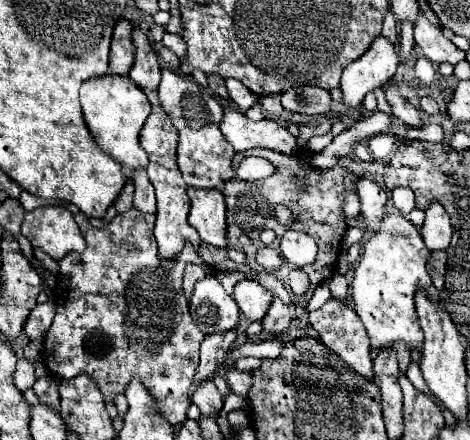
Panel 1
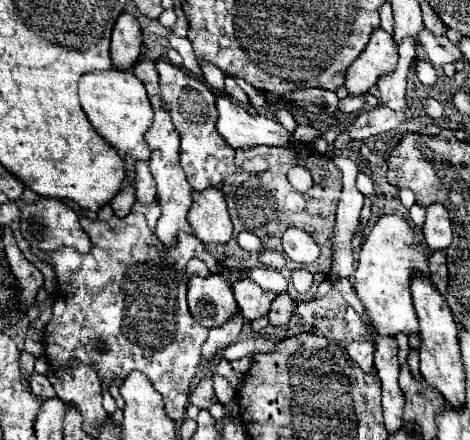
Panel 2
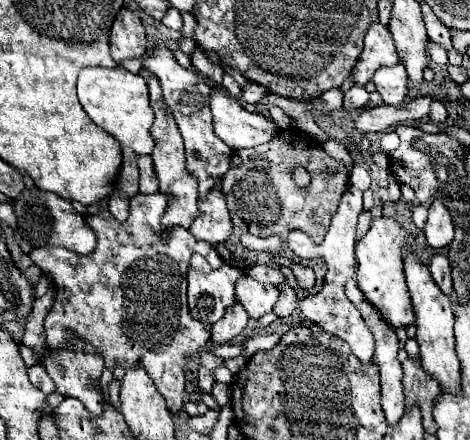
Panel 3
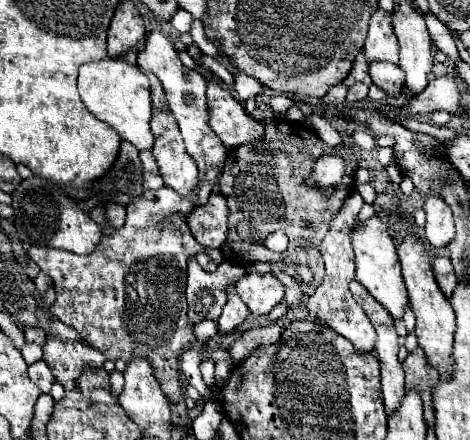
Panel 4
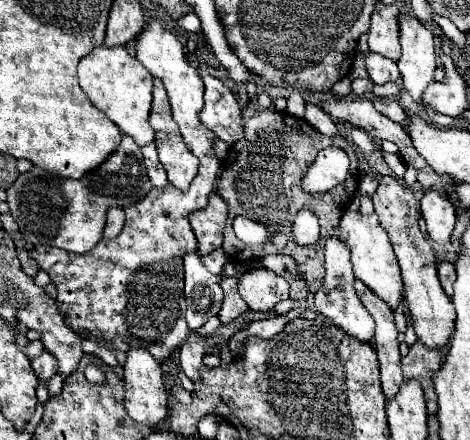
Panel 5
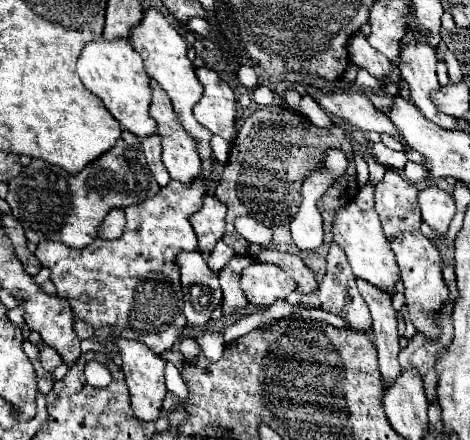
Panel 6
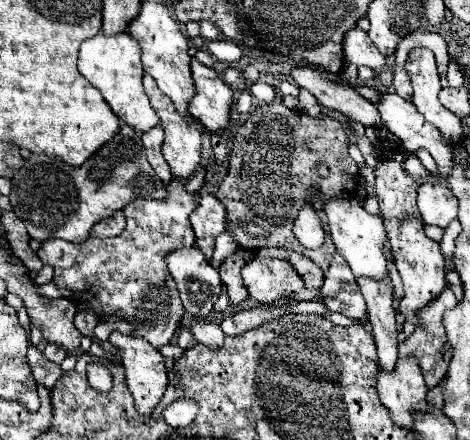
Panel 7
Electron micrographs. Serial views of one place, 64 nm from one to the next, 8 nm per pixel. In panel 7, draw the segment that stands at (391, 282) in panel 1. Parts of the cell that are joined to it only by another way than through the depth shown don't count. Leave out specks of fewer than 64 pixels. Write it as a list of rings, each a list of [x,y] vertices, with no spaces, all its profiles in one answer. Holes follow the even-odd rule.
[[[332,196],[330,200],[324,200],[324,212],[330,222],[330,236],[334,240],[334,246],[342,256],[346,258],[350,270],[354,276],[368,276],[368,278],[386,278],[388,268],[386,268],[386,258],[382,252],[382,244],[386,240],[386,230],[384,224],[378,216],[368,214],[356,198],[346,200],[340,196]]]

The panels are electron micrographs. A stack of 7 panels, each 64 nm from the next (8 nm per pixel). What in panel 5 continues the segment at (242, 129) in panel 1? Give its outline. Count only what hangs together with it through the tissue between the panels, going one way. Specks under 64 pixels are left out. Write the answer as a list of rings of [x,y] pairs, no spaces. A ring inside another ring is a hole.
[[[200,70],[200,76],[206,86],[204,108],[200,110],[200,122],[226,144],[238,142],[240,138],[244,138],[238,100],[230,92],[230,88],[224,86],[222,80],[210,76],[206,70]]]

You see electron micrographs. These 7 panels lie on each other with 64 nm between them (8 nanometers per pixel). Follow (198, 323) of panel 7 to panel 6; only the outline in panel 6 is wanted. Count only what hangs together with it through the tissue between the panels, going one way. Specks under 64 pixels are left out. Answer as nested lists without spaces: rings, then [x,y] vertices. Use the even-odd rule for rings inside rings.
[[[202,332],[202,334],[198,334],[196,342],[200,344],[204,356],[206,356],[210,362],[220,360],[222,350],[224,350],[224,336],[222,336],[220,332]]]

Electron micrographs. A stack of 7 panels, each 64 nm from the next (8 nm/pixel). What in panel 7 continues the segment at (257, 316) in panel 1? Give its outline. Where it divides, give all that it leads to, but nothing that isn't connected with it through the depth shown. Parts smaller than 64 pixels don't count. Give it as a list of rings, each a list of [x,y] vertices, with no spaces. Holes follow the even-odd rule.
[[[254,256],[242,268],[242,278],[248,294],[262,304],[290,296],[292,292],[304,288],[302,276],[292,268],[292,264],[288,264],[288,260],[280,258]]]

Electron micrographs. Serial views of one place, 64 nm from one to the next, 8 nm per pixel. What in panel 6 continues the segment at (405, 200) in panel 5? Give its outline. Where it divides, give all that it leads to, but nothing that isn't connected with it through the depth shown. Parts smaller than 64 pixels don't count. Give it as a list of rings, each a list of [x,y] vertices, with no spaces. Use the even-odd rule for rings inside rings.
[[[388,168],[384,178],[376,184],[376,212],[382,220],[384,234],[388,242],[392,244],[392,250],[396,254],[396,262],[400,268],[400,278],[404,282],[404,296],[406,296],[406,308],[410,322],[416,326],[418,332],[424,336],[440,336],[440,330],[436,328],[432,316],[442,308],[444,302],[448,302],[448,288],[442,278],[442,258],[438,248],[420,232],[420,208],[416,202],[418,188],[402,178],[402,174],[394,168]]]

